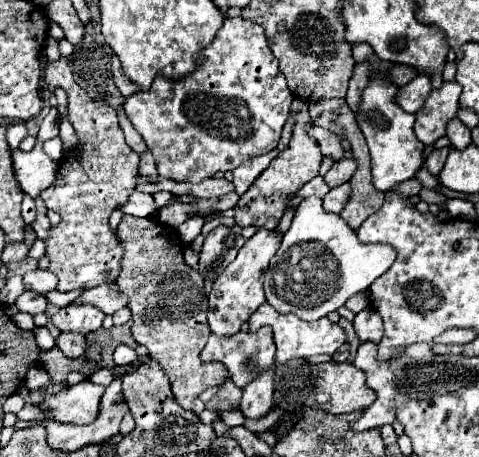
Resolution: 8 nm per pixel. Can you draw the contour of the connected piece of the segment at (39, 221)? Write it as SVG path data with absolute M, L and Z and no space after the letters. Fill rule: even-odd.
M36 197L34 199L34 203L36 203L36 219L34 219L34 223L32 223L32 229L36 231L36 235L40 237L40 239L44 239L46 237L46 233L48 233L48 229L50 229L50 221L48 221L48 217L46 217L46 205L44 205L44 201L40 199L40 197Z

